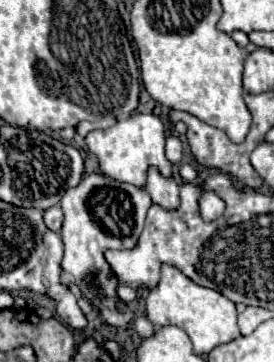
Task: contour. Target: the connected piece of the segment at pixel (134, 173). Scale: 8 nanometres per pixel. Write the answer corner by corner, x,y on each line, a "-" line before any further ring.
132,114
128,120
118,120
116,126
106,130
92,130
84,142
92,154
96,154
100,172
112,180
132,184
136,188
144,188
148,168
156,166
158,172
166,178
172,176
172,164
164,156
164,140
166,130
158,116
154,114

